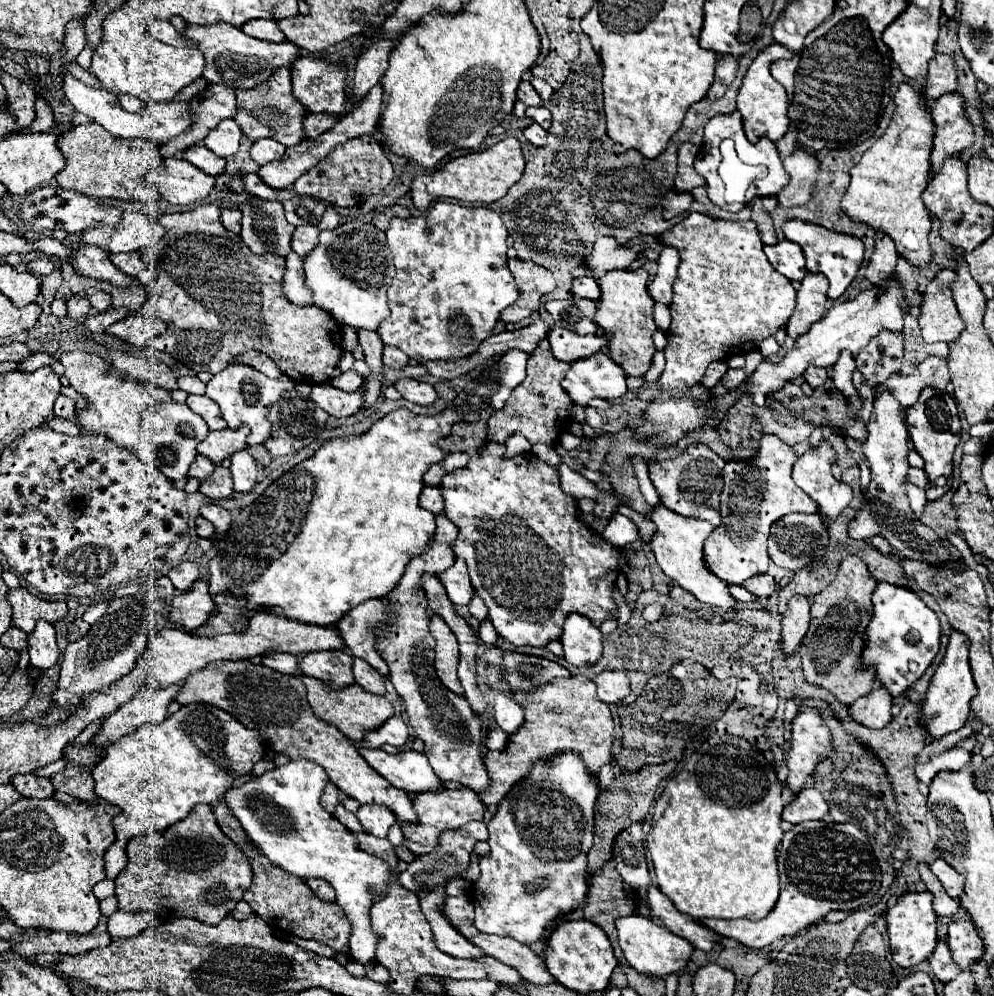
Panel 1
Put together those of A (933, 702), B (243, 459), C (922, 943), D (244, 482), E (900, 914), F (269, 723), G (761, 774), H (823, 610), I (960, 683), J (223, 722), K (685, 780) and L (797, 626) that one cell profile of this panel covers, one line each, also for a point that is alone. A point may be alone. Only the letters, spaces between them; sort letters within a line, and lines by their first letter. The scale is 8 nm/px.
A I
B D
C E
F
G K
H
J
L

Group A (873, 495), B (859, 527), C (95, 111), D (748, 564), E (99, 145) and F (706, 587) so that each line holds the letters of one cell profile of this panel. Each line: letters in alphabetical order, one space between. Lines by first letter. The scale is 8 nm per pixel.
A B
C
D
E
F

